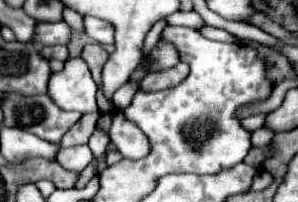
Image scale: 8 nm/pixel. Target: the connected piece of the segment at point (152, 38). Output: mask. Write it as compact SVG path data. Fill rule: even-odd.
M164 19L159 20L156 22L151 30L147 33L143 43L143 53L147 55L152 49L155 44L157 44L160 34L163 31L164 27L166 26L166 22Z

